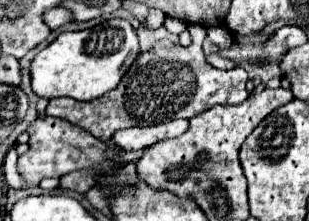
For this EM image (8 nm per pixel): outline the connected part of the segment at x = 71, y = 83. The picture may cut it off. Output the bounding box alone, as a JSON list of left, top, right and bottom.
[30,19,140,101]

